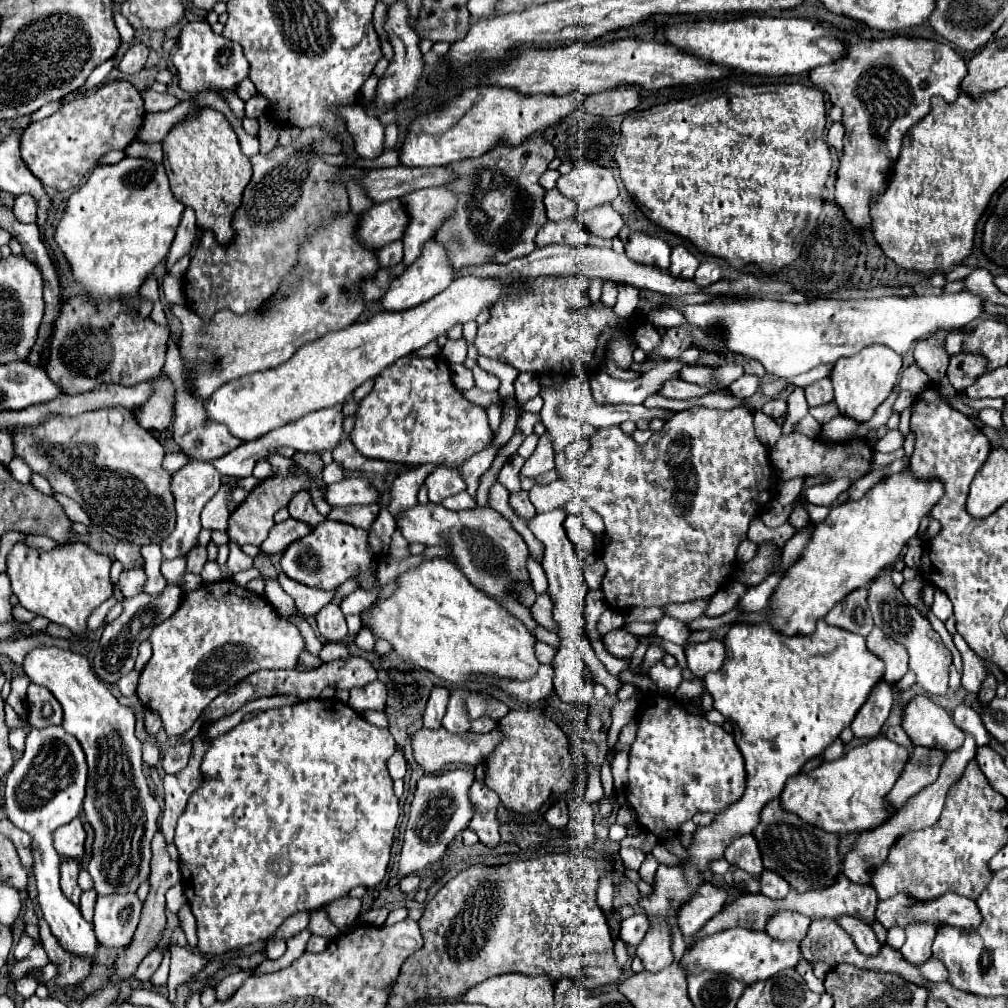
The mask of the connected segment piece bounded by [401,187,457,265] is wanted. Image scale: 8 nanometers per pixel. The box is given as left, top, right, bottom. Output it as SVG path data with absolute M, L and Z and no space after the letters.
M427 187L419 189L415 193L409 193L405 199L401 199L409 211L409 227L403 237L405 245L405 257L403 265L411 265L427 239L435 235L435 231L455 215L457 197L447 187Z

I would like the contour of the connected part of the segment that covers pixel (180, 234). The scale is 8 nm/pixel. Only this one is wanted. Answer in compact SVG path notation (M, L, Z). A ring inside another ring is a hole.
M185 209L183 211L183 219L181 219L181 223L177 227L177 235L175 235L173 243L171 243L171 249L169 249L169 255L167 255L167 263L173 265L183 255L189 255L195 239L197 239L195 213L193 213L193 209Z

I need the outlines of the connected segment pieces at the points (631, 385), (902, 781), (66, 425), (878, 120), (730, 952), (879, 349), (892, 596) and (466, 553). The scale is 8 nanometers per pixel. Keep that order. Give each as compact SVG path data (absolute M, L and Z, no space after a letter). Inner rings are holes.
M667 361L659 363L653 369L641 373L633 381L619 381L609 377L603 371L597 371L591 375L589 383L593 389L593 399L599 405L617 405L617 403L643 403L649 395L655 395L661 391L661 387L677 379L685 363L681 361Z
M915 747L911 761L907 763L907 769L897 779L895 787L889 793L889 801L895 807L903 807L911 795L915 795L919 789L931 785L933 781L937 781L945 757L947 755L943 751Z
M123 407L99 409L81 413L79 417L49 417L43 425L31 429L13 429L15 433L15 455L21 455L31 471L43 475L53 491L63 493L77 501L93 525L117 541L135 545L161 543L175 529L175 503L171 493L171 473L163 469L165 449L145 429L139 427L133 413Z
M849 33L845 35L845 45L847 57L843 61L817 67L809 73L809 77L821 91L829 95L833 105L843 109L841 123L845 127L847 141L837 169L835 205L841 207L851 227L863 233L865 229L871 229L871 201L883 193L893 165L901 153L901 141L905 133L931 111L931 97L939 95L945 99L945 103L953 103L955 97L959 97L959 81L967 75L967 63L953 47L927 39L891 37L883 41L863 41L855 33Z
M743 927L727 929L721 933L715 933L711 937L705 937L697 941L691 949L687 949L683 957L683 969L689 973L699 973L705 969L725 973L729 977L735 977L737 981L751 985L761 979L769 979L781 969L795 967L801 961L801 949L795 941L777 941L769 937L765 931L751 931Z
M869 345L861 349L853 357L843 357L835 363L831 371L831 381L835 389L835 405L839 415L845 415L857 423L865 423L873 417L875 409L891 395L897 385L897 377L901 371L901 357L887 349L885 345Z
M891 571L881 573L869 585L869 609L873 613L875 625L881 627L883 633L887 633L891 639L905 645L905 649L909 651L909 669L917 675L917 683L923 685L923 689L929 691L931 695L943 695L947 691L947 681L949 681L951 651L943 645L941 637L931 627L931 623L905 601L903 593L891 579Z
M417 503L401 511L395 517L395 525L409 543L423 543L431 547L431 545L451 541L449 555L453 555L455 565L475 587L479 587L491 597L511 597L509 587L513 581L529 581L529 573L527 573L529 549L523 537L495 509L475 507L475 509L451 513L443 505Z

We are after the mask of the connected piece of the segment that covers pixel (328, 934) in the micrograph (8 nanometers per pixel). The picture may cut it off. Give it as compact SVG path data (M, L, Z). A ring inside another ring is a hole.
M317 909L311 913L311 921L309 921L309 931L313 935L321 935L325 939L333 939L335 933L339 933L339 929L329 921L327 913L323 909Z

